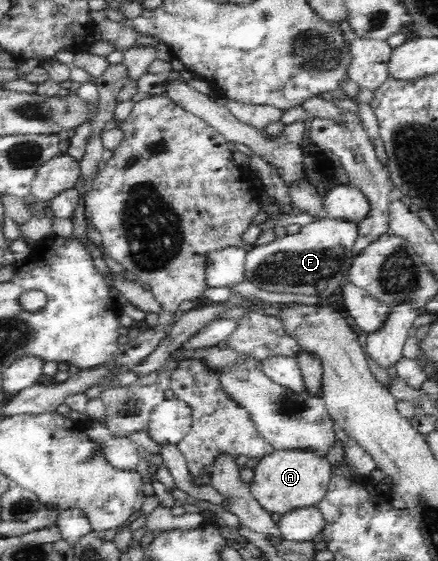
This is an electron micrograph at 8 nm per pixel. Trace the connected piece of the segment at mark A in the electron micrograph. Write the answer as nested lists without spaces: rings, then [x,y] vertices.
[[[274,448],[262,455],[254,468],[255,477],[251,483],[251,495],[270,514],[285,515],[298,507],[317,506],[325,495],[331,475],[331,463],[319,450],[309,448]]]

